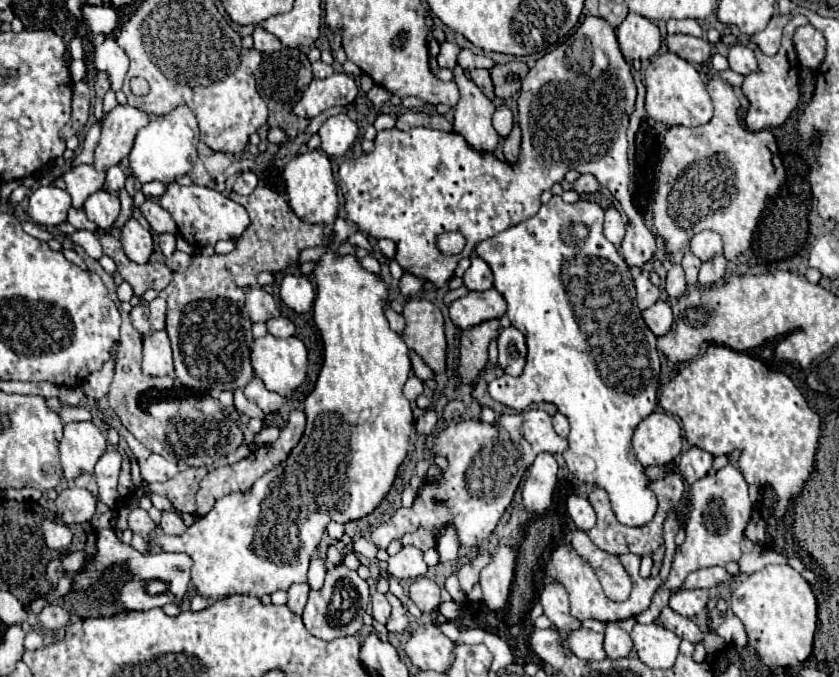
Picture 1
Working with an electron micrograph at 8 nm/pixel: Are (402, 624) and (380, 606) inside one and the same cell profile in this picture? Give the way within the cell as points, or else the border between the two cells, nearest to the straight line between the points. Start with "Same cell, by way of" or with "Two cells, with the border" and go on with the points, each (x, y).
Two cells, with the border (385, 625), (386, 622), (389, 620), (389, 617), (391, 616), (391, 604), (390, 601), (387, 599), (386, 595)

